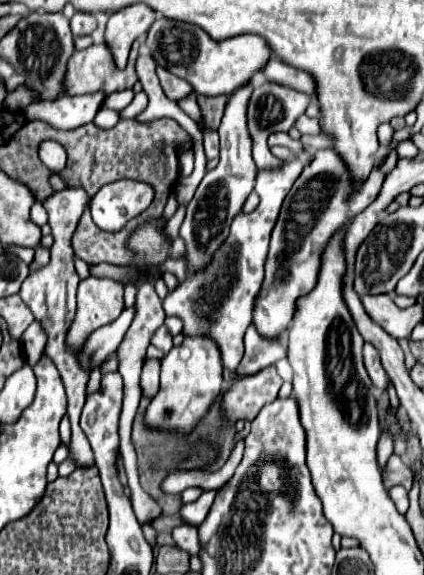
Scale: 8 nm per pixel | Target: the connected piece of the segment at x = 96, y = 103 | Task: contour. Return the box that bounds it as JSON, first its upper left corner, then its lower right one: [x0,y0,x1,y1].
[23,94,105,130]

